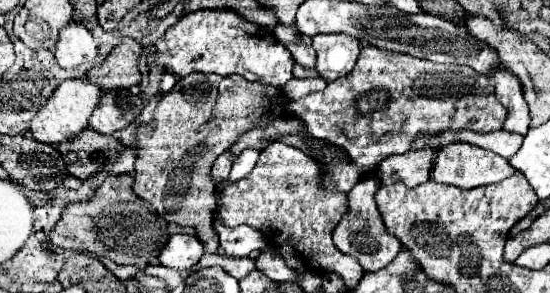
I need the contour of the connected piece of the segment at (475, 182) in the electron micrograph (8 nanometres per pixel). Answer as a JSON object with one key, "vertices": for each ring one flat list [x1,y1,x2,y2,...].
{"vertices":[[456,143,456,145,446,145,444,149,440,149,440,155,434,161,430,179,438,179,438,183,446,183,446,185,456,185,460,189,472,189,472,187,480,187,480,185,492,185,498,183,510,175,518,173,518,169,512,169,512,165,508,165,508,161,488,149,480,149,476,145,468,145,468,143]]}

